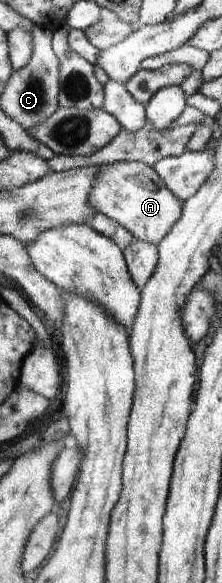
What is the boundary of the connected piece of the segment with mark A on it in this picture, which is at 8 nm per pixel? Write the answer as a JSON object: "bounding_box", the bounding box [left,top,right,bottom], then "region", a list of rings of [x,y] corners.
{"bounding_box":[90,162,183,244],"region":[[[120,162],[101,165],[98,183],[94,185],[90,203],[97,211],[110,216],[134,234],[140,241],[157,244],[173,229],[174,223],[181,218],[183,204],[165,186],[161,176],[150,164],[140,162]]]}

